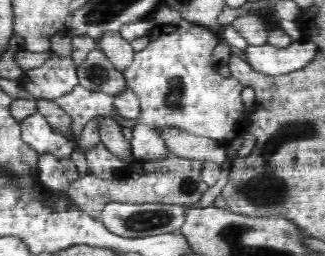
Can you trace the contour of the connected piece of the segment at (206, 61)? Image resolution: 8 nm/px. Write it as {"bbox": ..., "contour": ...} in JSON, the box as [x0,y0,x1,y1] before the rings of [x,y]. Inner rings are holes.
{"bbox":[124,25,250,163],"contour":[[[179,25],[153,27],[153,38],[148,45],[134,52],[131,64],[124,70],[126,86],[137,93],[140,100],[138,117],[132,125],[132,152],[137,161],[158,163],[171,156],[167,132],[179,130],[226,144],[240,138],[249,129],[250,113],[245,110],[241,91],[244,84],[223,77],[213,64],[213,50],[219,40],[217,34],[205,34],[201,26],[183,30]],[[157,34],[157,36],[155,36]]]}

